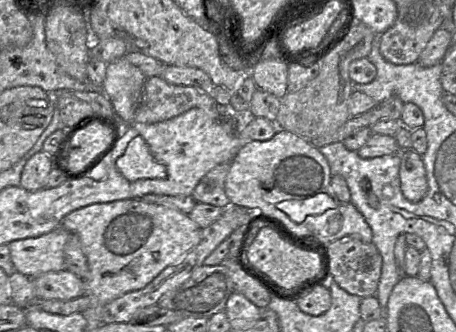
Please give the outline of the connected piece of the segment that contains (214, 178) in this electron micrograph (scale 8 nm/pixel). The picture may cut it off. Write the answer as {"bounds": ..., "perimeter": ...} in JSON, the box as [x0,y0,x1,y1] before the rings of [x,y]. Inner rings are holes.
{"bounds":[192,163,230,209],"perimeter":[[[222,163],[210,170],[197,184],[192,196],[197,203],[205,203],[225,209],[230,200],[225,193],[225,181],[230,163]]]}

